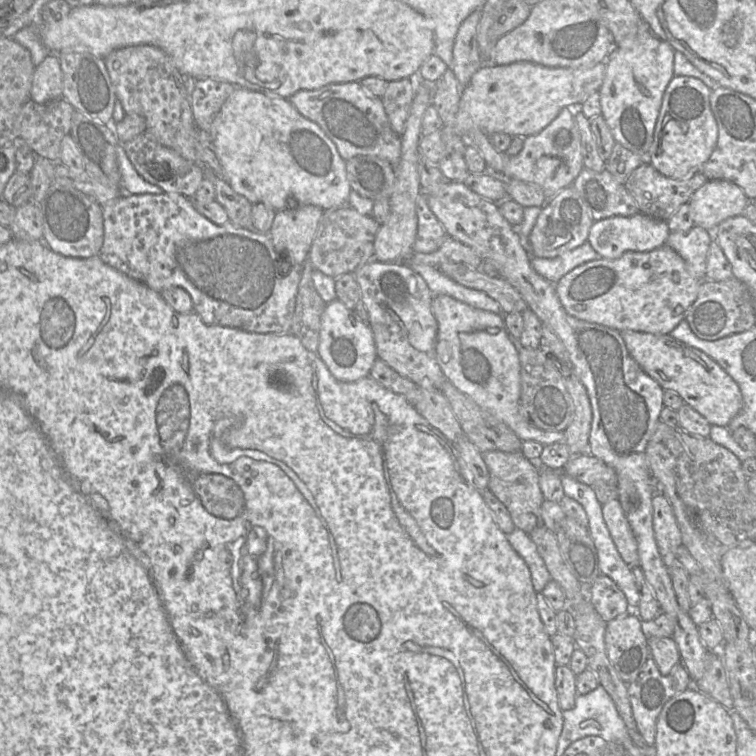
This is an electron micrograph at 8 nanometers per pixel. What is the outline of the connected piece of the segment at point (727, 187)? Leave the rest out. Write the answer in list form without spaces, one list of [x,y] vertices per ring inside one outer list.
[[[708,180],[688,202],[694,225],[713,231],[724,220],[742,215],[749,199],[743,190],[727,180]]]

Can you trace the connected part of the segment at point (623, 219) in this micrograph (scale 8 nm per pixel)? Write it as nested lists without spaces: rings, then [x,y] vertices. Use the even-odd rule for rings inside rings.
[[[639,212],[633,216],[612,216],[594,221],[588,242],[600,258],[617,259],[627,251],[649,252],[663,246],[670,232],[666,221]]]

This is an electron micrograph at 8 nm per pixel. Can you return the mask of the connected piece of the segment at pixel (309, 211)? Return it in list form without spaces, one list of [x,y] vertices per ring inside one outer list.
[[[315,205],[276,211],[269,231],[275,249],[302,266],[313,243],[324,210]]]

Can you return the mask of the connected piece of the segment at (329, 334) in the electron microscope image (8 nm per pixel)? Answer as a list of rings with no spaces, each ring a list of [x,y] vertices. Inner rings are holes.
[[[338,298],[328,302],[321,315],[318,356],[331,374],[341,382],[355,382],[370,375],[378,358],[372,329],[358,318],[354,309],[347,308]]]

